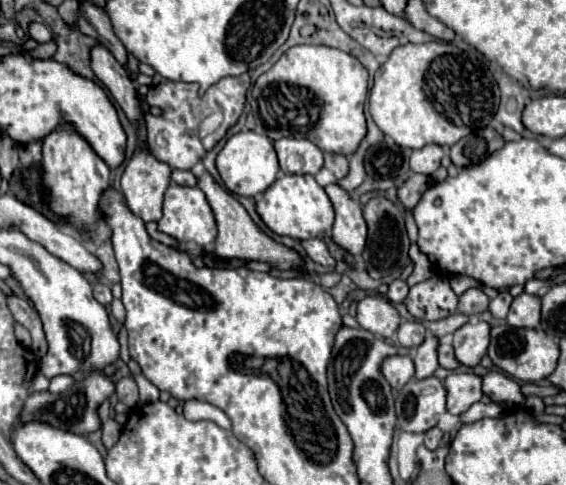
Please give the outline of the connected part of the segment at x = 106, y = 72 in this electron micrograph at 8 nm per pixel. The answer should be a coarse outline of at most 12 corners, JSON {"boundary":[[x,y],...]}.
{"boundary":[[101,43],[91,47],[91,69],[129,121],[147,111],[129,73]]}

